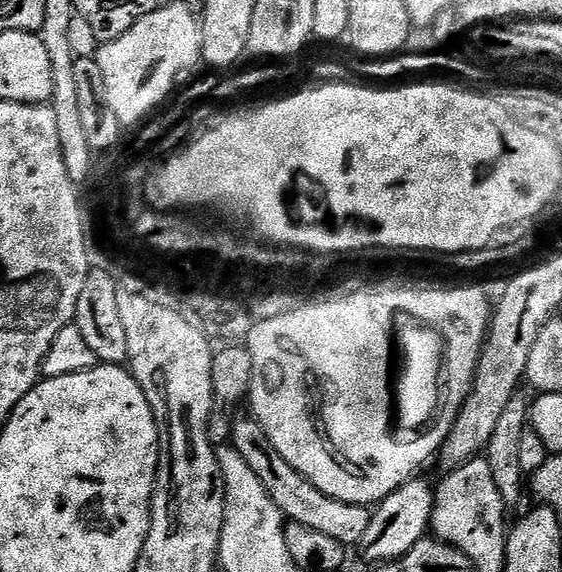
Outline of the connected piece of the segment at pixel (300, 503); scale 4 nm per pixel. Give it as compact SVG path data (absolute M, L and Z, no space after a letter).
M237 417L233 420L231 446L239 453L239 457L243 457L243 461L247 461L247 465L255 472L255 477L259 477L259 481L263 481L263 489L267 489L271 501L275 501L275 505L279 505L281 514L285 516L286 520L290 523L308 525L309 528L315 529L319 533L327 533L327 537L339 541L346 549L356 548L360 544L363 533L367 533L370 508L358 503L339 501L335 497L327 497L327 493L315 489L315 485L311 485L311 481L307 481L307 477L300 475L285 460L283 453L279 453L279 449L275 449L275 445L271 445L271 441L258 419L241 418Z

